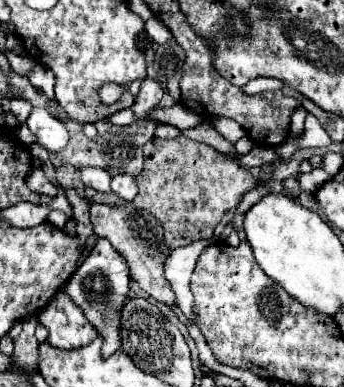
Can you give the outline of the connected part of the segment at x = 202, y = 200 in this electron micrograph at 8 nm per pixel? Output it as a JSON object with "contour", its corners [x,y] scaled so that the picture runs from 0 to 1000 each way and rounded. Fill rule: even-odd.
{"contour":[[[515,354],[497,364],[439,359],[422,380],[422,426],[398,452],[404,499],[381,519],[387,535],[433,545],[474,587],[480,633],[509,643],[573,618],[613,618],[642,561],[701,525],[701,509],[753,483],[753,468],[677,411],[619,380]]]}

